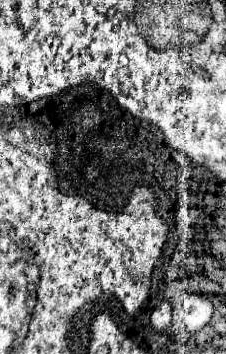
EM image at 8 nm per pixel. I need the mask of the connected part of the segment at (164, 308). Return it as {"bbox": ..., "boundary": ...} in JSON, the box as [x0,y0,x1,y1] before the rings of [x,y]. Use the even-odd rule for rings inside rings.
{"bbox":[151,299,171,331],"boundary":[[[163,299],[155,305],[155,309],[151,313],[151,327],[155,331],[163,331],[169,327],[169,323],[171,323],[171,305],[169,305],[169,301]]]}

